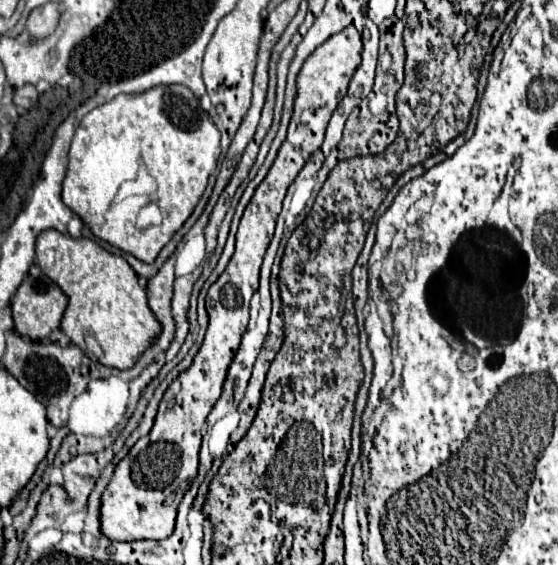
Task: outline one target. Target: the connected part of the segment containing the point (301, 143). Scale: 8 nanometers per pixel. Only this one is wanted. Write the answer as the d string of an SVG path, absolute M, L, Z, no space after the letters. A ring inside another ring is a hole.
M354 25L326 39L304 61L296 77L294 111L288 125L288 135L272 163L266 179L256 187L236 233L236 251L224 273L208 289L208 329L200 351L192 365L182 371L166 389L152 431L140 437L128 455L114 467L112 479L102 493L100 531L110 541L140 541L166 539L174 531L176 509L198 473L198 451L202 443L202 427L214 403L222 393L226 371L240 347L250 317L250 299L258 289L262 257L274 235L276 217L282 209L286 189L304 167L308 157L322 145L326 125L336 109L342 93L348 89L352 73L360 65L362 39Z

